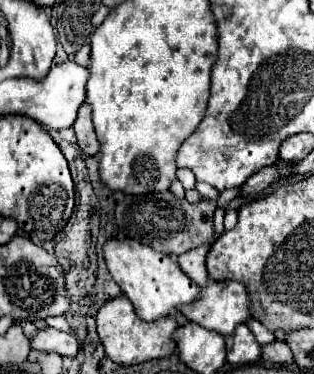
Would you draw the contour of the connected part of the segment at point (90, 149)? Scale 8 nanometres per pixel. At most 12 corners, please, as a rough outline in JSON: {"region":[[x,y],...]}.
{"region":[[89,103],[73,123],[77,145],[85,155],[99,153]]}

